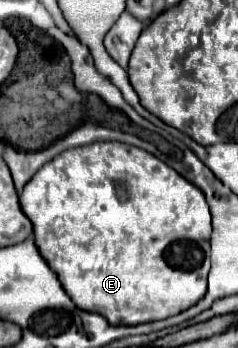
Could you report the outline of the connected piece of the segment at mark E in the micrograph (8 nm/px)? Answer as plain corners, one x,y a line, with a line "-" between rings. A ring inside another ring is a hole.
95,142
91,146
79,146
73,150
65,150
59,156
55,156
53,160
49,160
47,164
43,164
43,168
39,168
39,172
35,172
35,176
21,190
19,202
21,202
23,214
33,224
33,236
35,236
35,246
37,246
39,254
51,266
51,270
57,274
67,296
75,302
77,308
87,310
87,312
99,312
103,318
107,318
109,324
133,326
133,324
163,320
163,318
175,316
175,314
191,308
207,292
211,214
209,214
209,206
205,202
205,196
197,186
193,186
183,176
179,176
171,166
167,166
165,162
161,162
159,158
155,158
153,154
149,154
141,148
135,148
135,146
123,144
123,142
-
117,184
121,184
127,190
125,200
119,198

